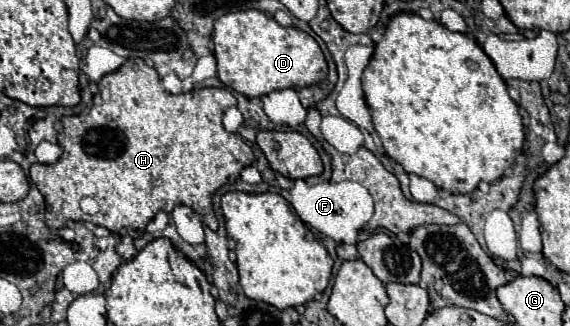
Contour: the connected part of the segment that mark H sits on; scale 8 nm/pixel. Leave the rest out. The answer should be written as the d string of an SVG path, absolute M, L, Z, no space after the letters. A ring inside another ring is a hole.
M127 59L127 63L117 71L105 75L99 83L99 93L87 115L63 117L63 143L59 135L59 145L63 149L61 159L55 165L31 165L31 181L37 185L45 197L45 223L51 229L63 227L67 221L91 221L93 225L107 227L111 233L127 235L137 239L145 233L147 223L159 213L171 213L175 205L187 205L197 211L209 229L217 229L217 219L213 215L211 197L213 193L230 181L231 175L239 176L243 167L253 165L255 157L251 147L241 139L241 135L227 133L223 129L221 117L227 107L237 101L231 91L205 87L189 93L171 95L161 87L159 75L145 61ZM93 198L92 214L83 213L79 201Z

